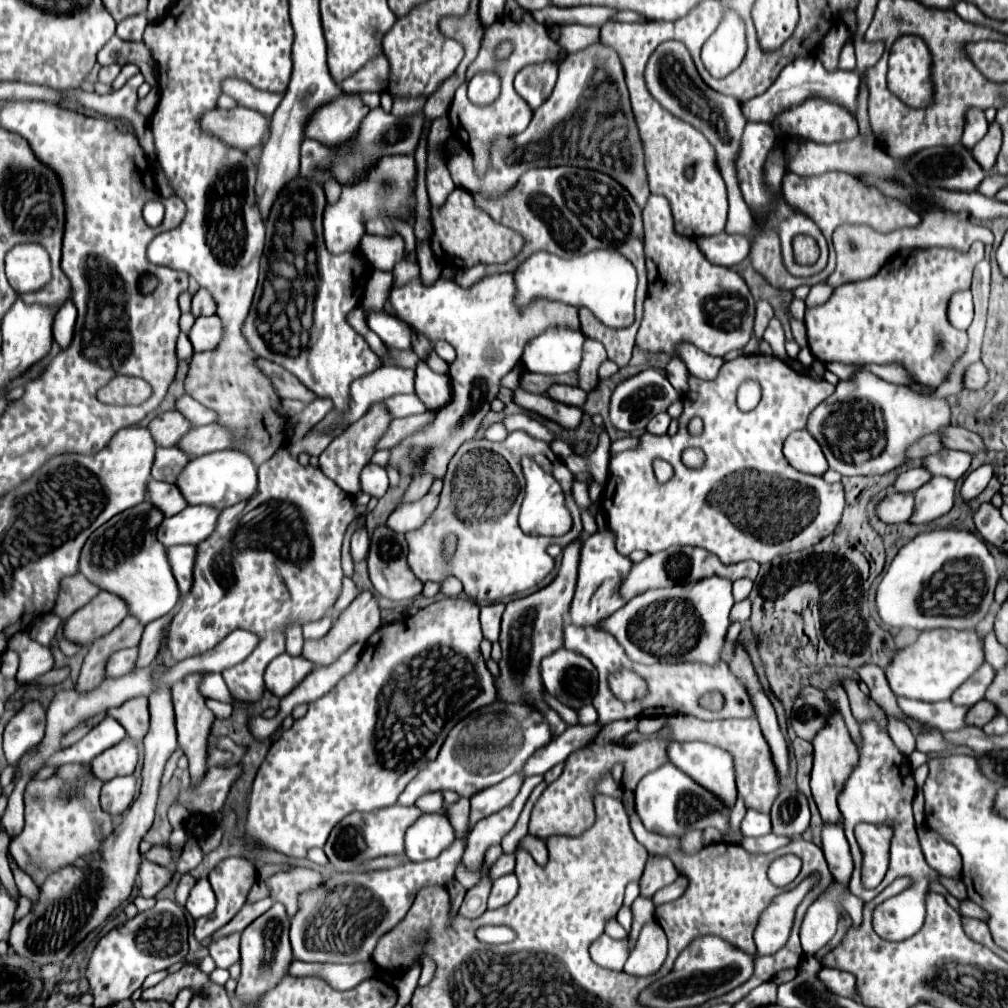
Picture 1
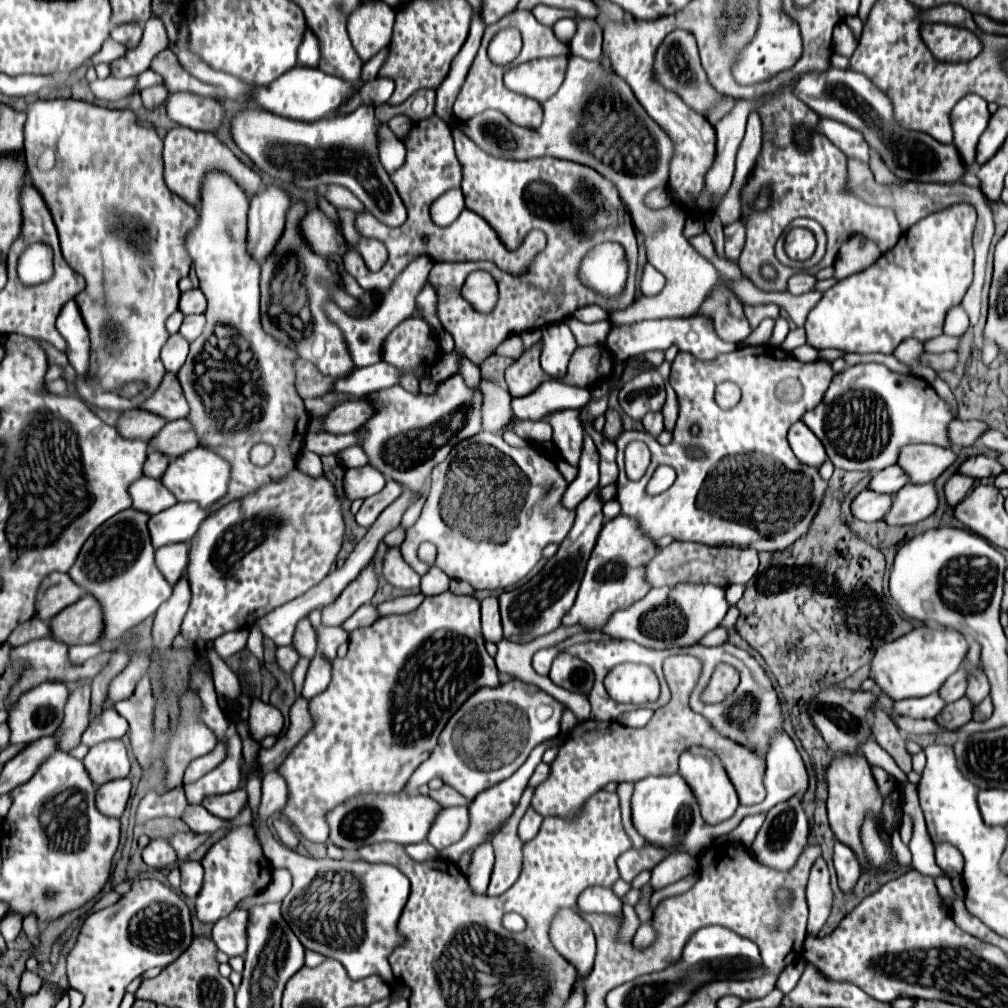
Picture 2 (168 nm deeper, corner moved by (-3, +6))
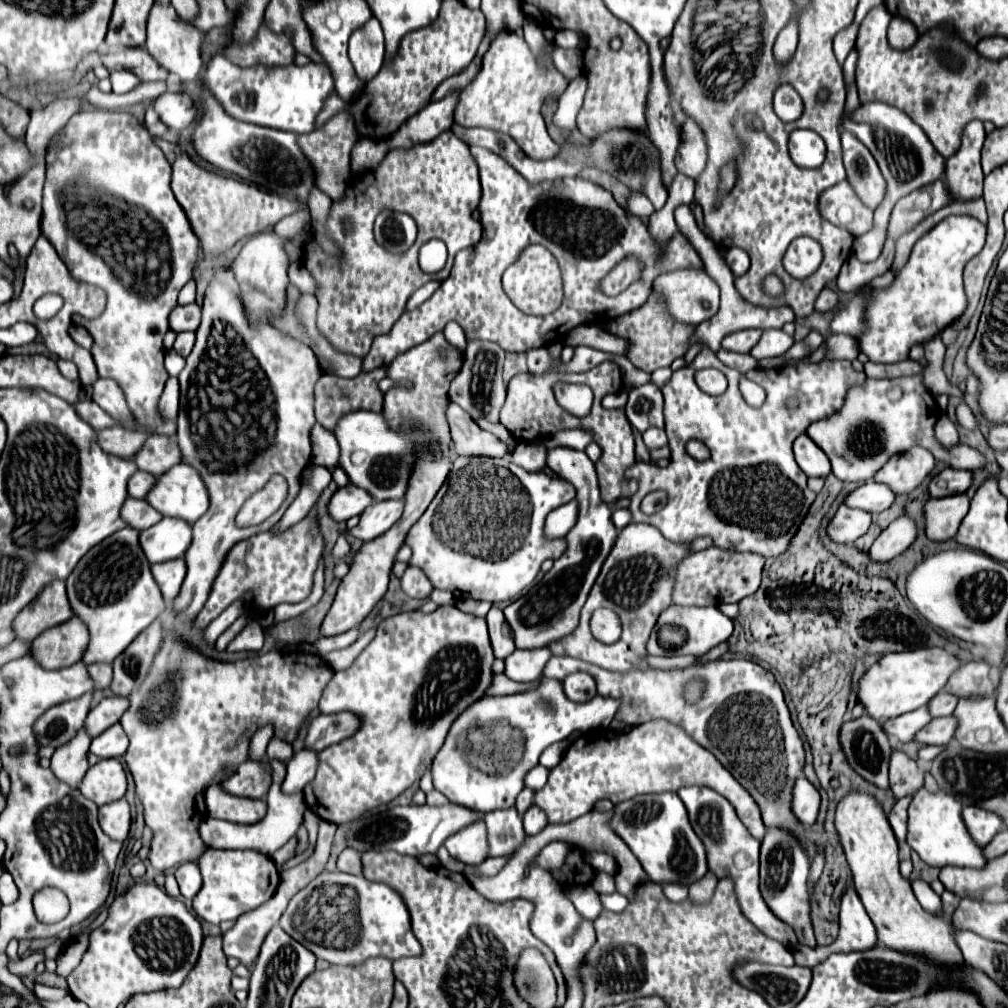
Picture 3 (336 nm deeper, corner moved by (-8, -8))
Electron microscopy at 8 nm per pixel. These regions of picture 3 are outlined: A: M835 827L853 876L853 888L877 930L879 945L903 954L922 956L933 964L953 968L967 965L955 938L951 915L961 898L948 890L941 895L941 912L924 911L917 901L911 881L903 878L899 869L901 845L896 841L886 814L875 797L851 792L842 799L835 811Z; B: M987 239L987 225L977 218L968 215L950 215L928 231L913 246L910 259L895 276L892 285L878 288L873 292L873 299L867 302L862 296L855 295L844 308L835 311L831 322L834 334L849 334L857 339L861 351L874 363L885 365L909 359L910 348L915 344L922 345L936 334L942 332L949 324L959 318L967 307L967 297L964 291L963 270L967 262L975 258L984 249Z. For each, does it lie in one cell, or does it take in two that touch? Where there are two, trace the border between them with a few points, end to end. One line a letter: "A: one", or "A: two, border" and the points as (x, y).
A: one
B: one

